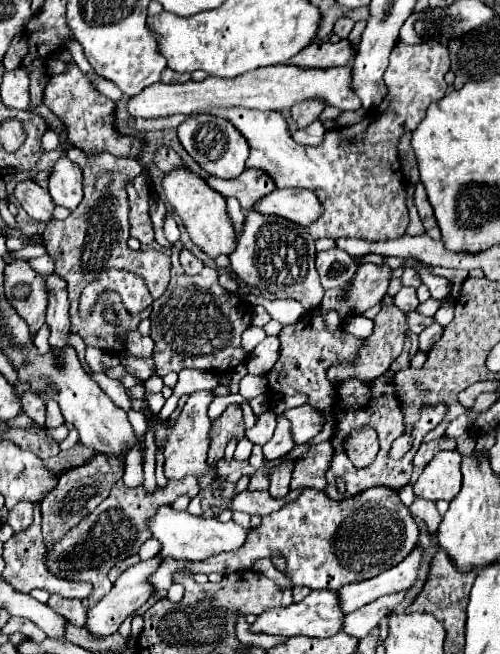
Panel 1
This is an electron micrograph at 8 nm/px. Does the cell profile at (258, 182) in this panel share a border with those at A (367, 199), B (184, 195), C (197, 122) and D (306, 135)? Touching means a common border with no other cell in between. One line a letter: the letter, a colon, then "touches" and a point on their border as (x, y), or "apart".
A: touches (264, 175)
B: touches (211, 187)
C: touches (223, 179)
D: apart

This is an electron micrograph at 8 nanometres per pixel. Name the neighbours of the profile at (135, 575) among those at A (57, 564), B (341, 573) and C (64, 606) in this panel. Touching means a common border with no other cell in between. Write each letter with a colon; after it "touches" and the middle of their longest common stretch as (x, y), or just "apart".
A: touches (106, 594)
B: touches (152, 574)
C: touches (86, 617)

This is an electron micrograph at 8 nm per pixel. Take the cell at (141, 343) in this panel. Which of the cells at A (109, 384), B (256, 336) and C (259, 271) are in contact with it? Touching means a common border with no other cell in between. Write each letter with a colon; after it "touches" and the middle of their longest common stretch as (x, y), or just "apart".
A: apart
B: apart
C: apart

